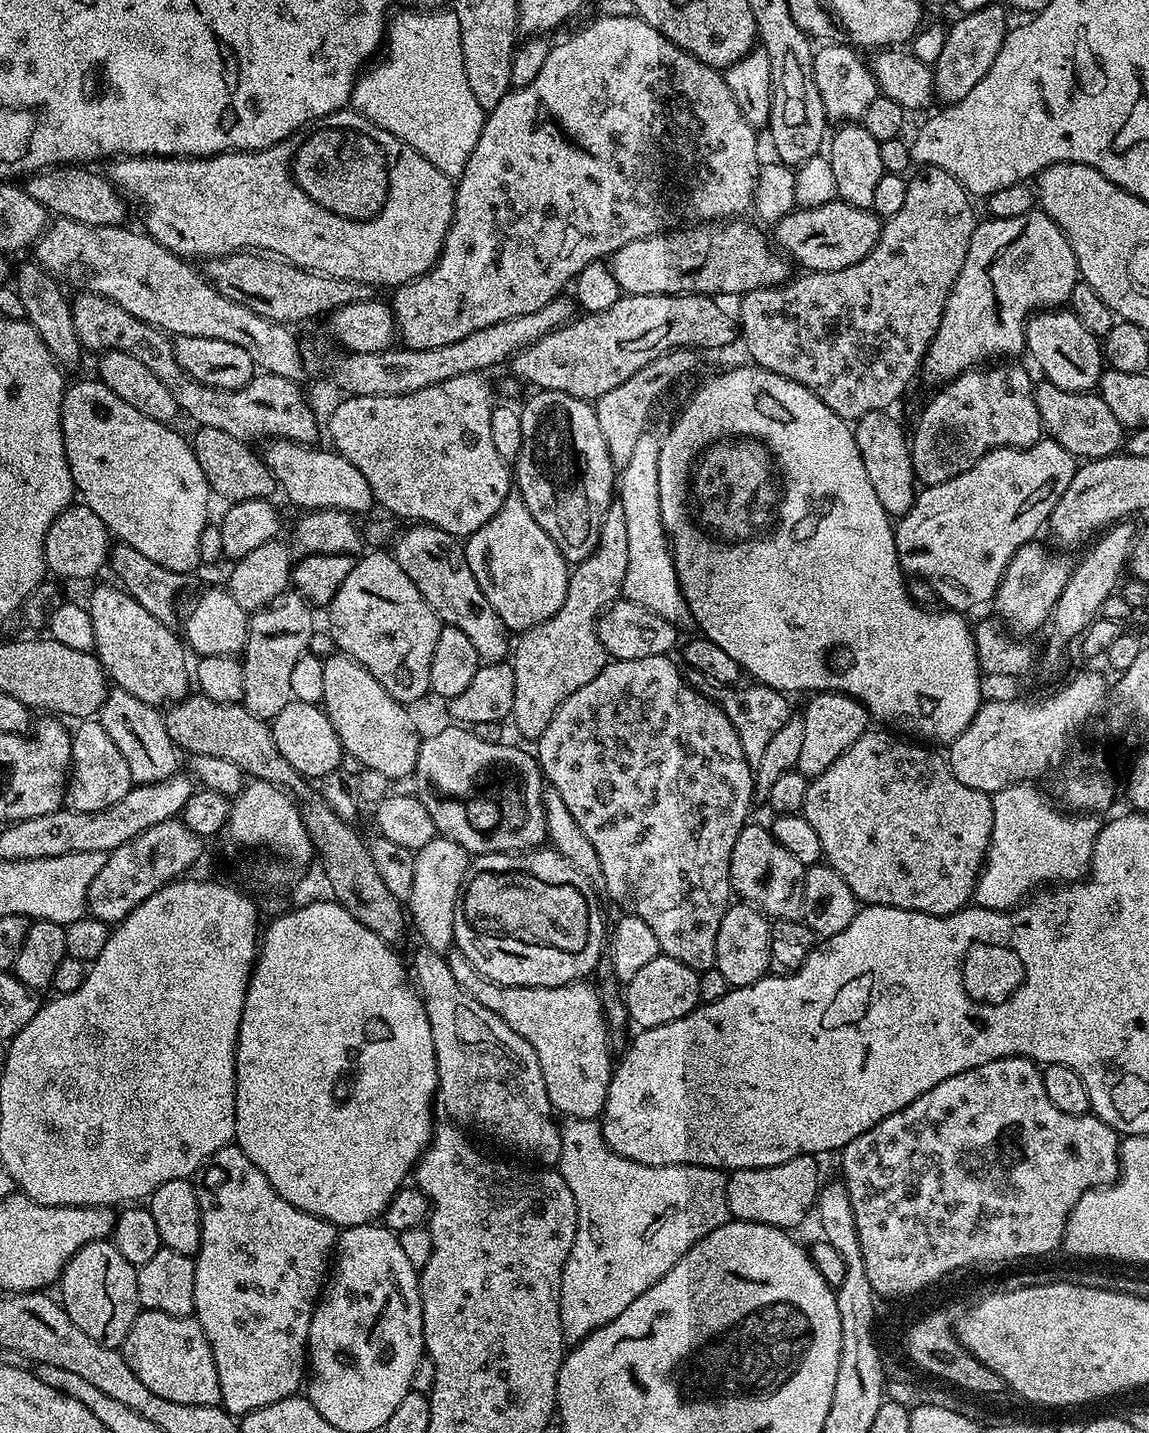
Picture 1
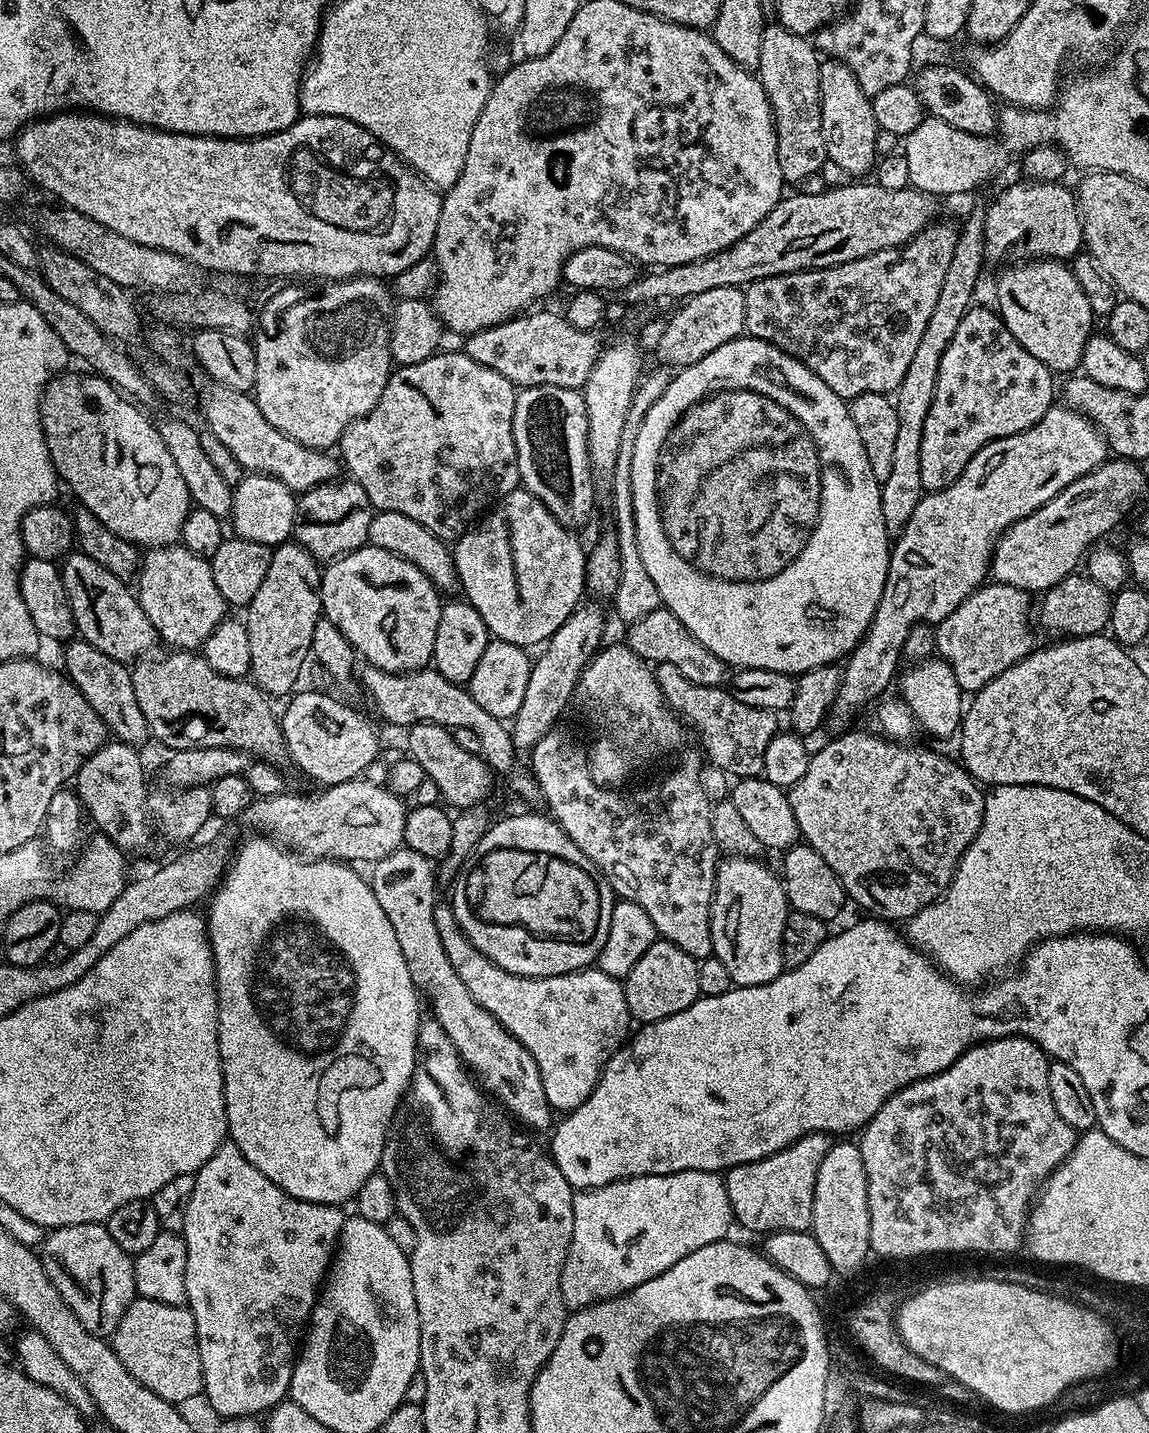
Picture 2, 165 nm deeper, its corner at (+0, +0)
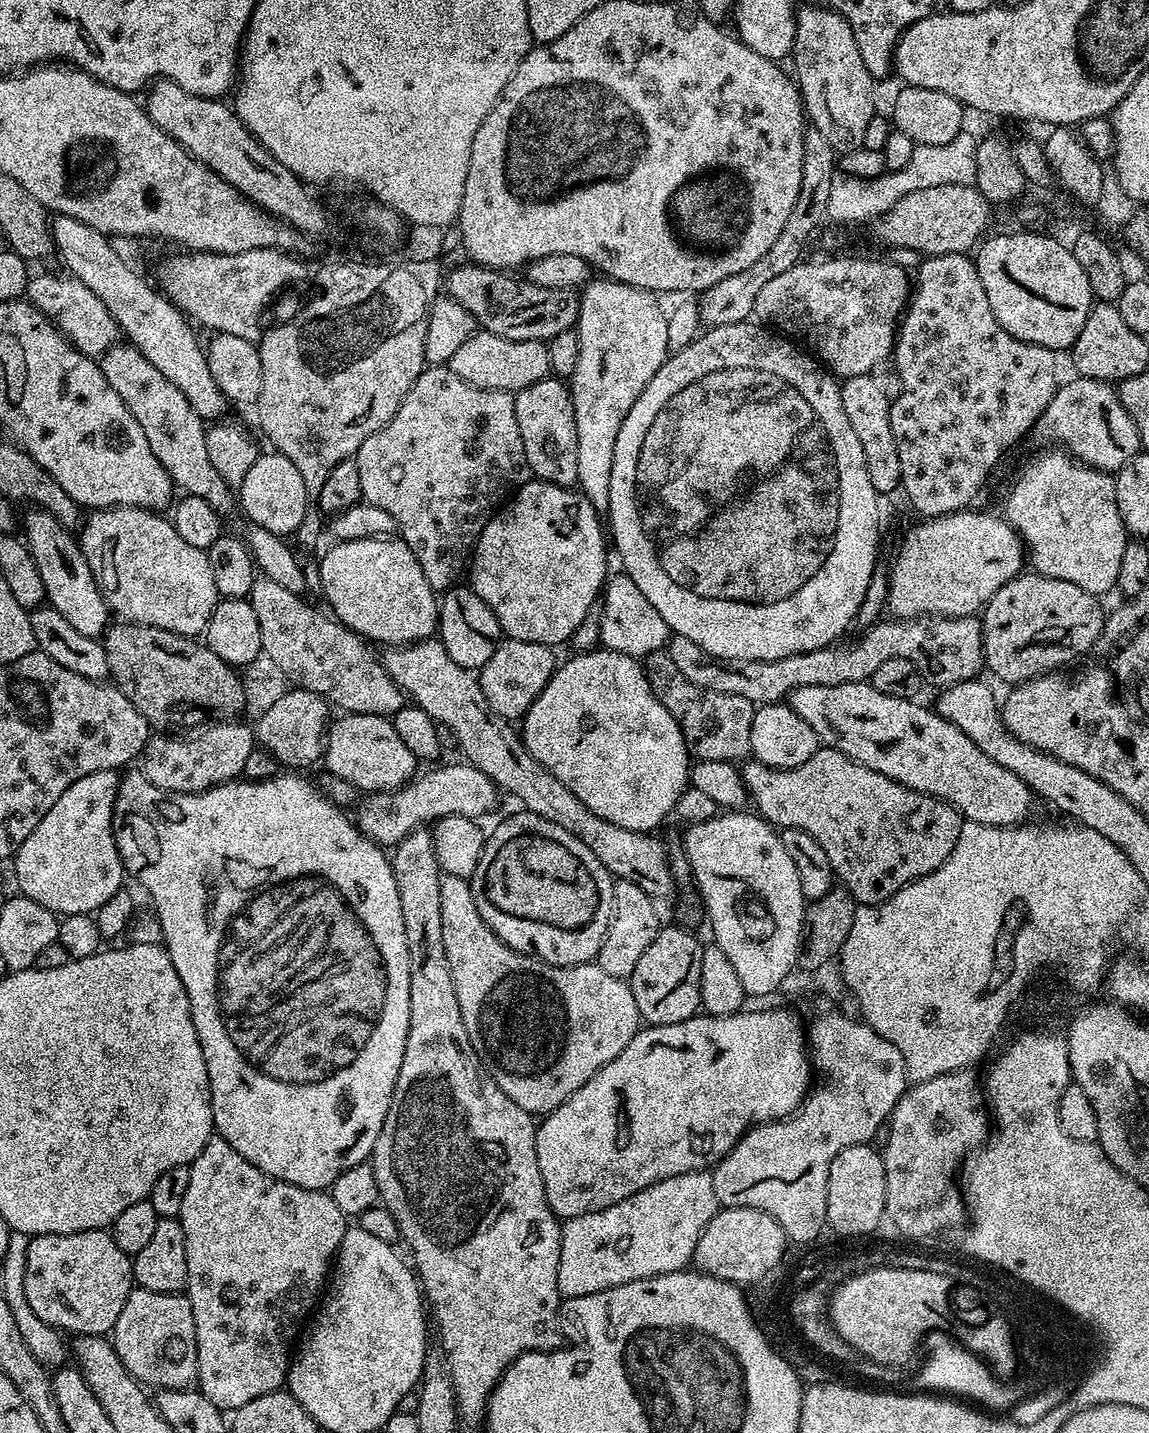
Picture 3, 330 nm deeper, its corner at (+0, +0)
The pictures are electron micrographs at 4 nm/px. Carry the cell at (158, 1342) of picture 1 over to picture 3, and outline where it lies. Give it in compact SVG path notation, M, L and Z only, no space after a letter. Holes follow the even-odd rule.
M133 1287L126 1298L126 1306L122 1306L122 1314L118 1314L110 1339L122 1366L126 1366L128 1373L141 1385L163 1390L187 1388L197 1383L196 1327L187 1295Z

